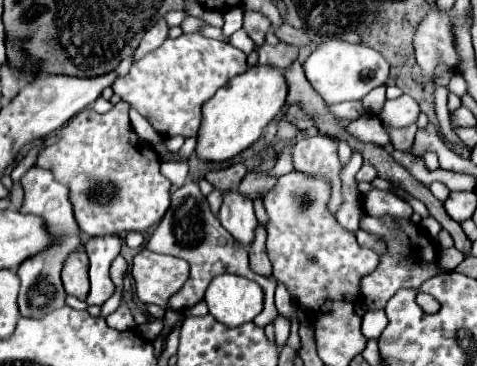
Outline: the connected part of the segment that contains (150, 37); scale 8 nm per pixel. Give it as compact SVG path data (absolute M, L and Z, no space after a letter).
M159 19L141 39L141 45L137 47L137 51L133 53L133 61L139 61L141 57L145 57L149 51L155 51L165 39L168 38L169 27L165 23L165 19Z

